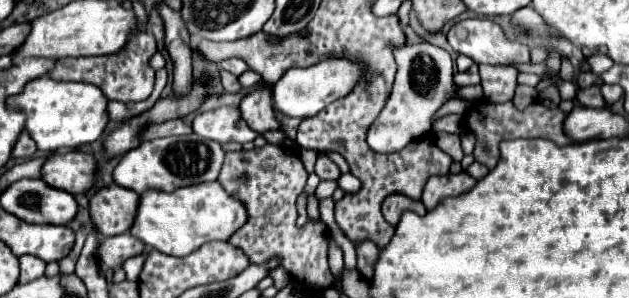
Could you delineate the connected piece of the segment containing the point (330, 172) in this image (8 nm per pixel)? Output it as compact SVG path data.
M319 154L319 156L317 156L315 172L317 172L317 176L319 176L321 180L325 180L325 178L337 180L337 178L339 178L339 168L337 168L325 154Z

